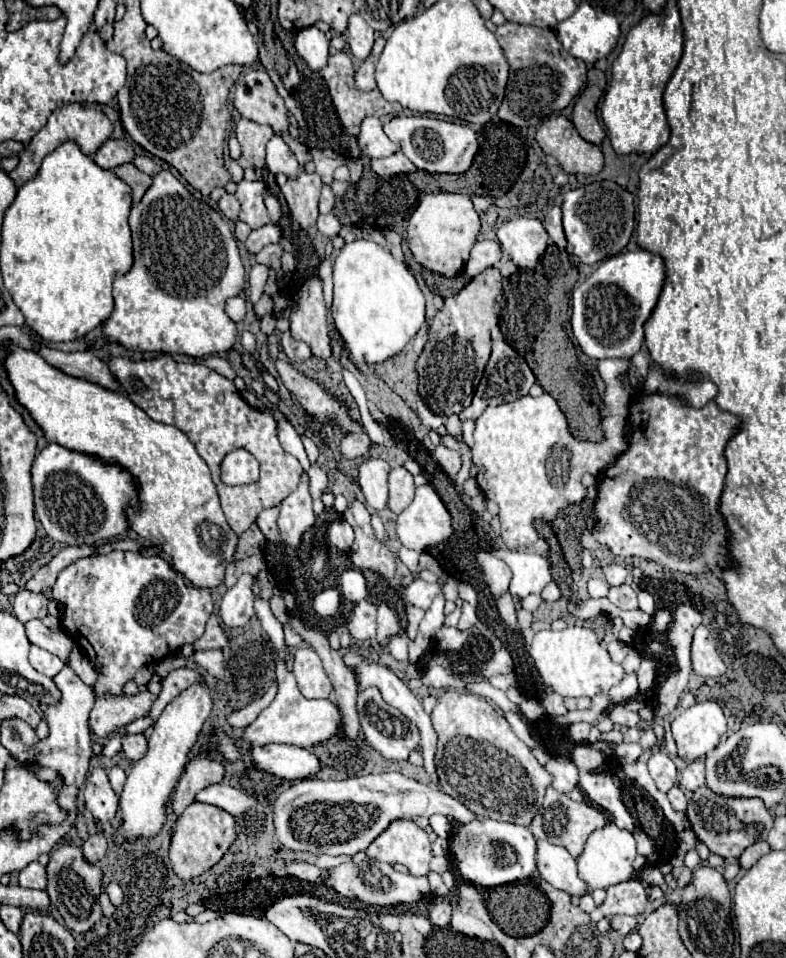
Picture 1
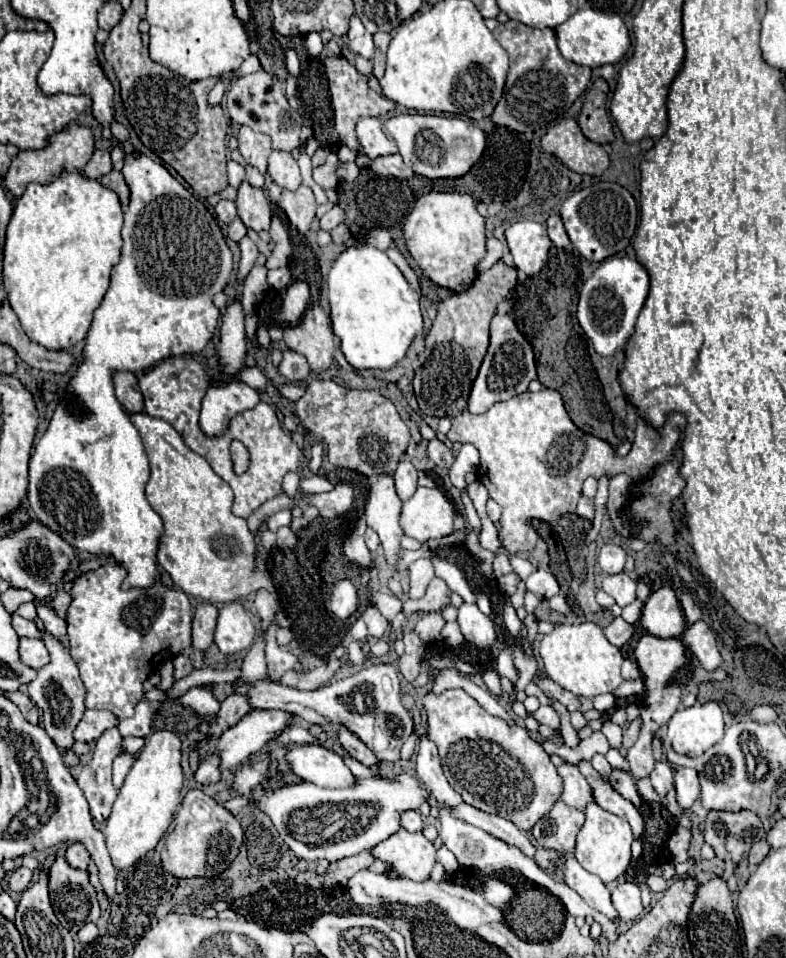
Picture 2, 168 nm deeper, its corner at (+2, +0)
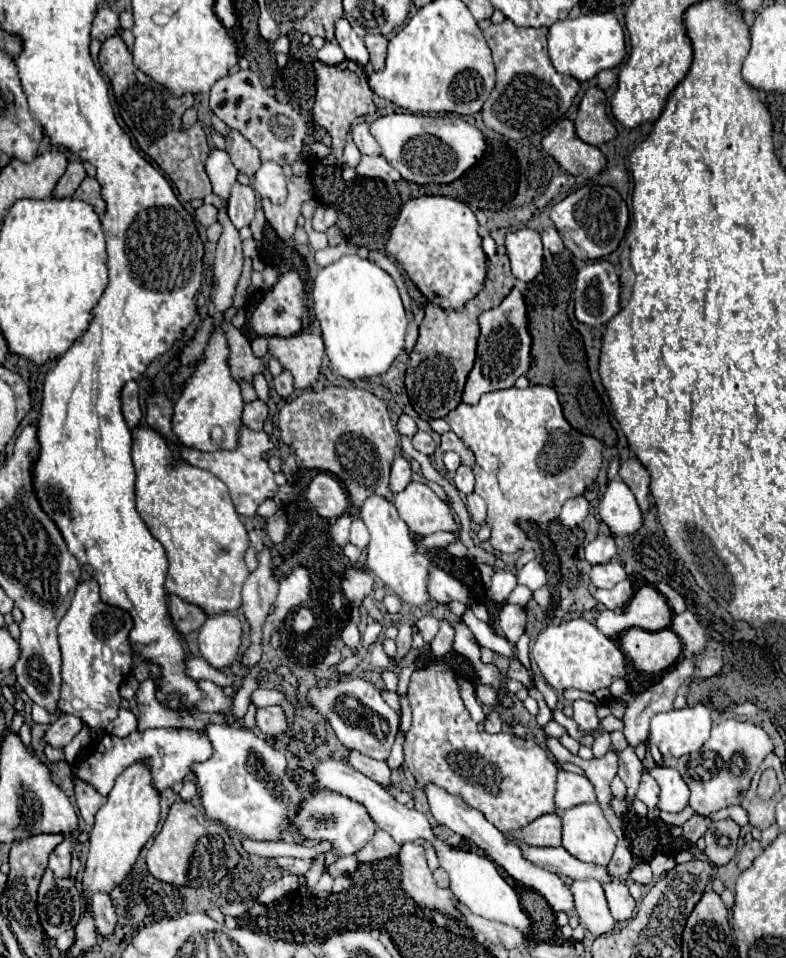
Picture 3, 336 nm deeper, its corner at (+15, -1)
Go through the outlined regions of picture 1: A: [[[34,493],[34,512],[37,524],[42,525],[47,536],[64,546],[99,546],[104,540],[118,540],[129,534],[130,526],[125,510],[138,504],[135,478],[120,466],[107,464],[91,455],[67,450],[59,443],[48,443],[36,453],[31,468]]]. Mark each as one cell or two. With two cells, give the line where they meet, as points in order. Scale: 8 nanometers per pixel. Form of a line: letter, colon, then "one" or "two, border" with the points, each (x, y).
A: one

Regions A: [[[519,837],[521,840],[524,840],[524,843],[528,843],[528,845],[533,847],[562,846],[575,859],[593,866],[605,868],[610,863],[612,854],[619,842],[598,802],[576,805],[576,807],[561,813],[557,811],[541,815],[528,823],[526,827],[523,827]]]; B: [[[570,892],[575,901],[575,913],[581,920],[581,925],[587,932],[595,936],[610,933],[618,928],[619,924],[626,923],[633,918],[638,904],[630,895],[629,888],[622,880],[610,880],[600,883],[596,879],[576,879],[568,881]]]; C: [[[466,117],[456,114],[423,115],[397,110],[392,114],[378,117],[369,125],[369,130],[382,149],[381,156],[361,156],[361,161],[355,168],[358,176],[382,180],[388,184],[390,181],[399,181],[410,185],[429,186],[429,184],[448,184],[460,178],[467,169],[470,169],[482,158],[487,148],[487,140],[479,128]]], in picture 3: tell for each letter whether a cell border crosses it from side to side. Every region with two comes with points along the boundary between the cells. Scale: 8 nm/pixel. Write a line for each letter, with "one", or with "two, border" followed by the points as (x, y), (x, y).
A: two, border (560, 813), (562, 828), (561, 845)
B: two, border (603, 884), (602, 889), (609, 913), (618, 924)
C: two, border (381, 156), (399, 172), (403, 180)

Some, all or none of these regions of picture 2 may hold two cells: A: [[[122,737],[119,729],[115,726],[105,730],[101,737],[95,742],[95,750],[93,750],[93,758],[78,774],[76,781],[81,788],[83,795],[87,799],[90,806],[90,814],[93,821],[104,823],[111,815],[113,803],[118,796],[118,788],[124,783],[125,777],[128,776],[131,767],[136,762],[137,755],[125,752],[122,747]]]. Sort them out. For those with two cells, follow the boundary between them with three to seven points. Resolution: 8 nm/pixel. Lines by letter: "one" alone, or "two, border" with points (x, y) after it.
A: two, border (123, 751), (111, 763), (111, 783), (117, 789)

